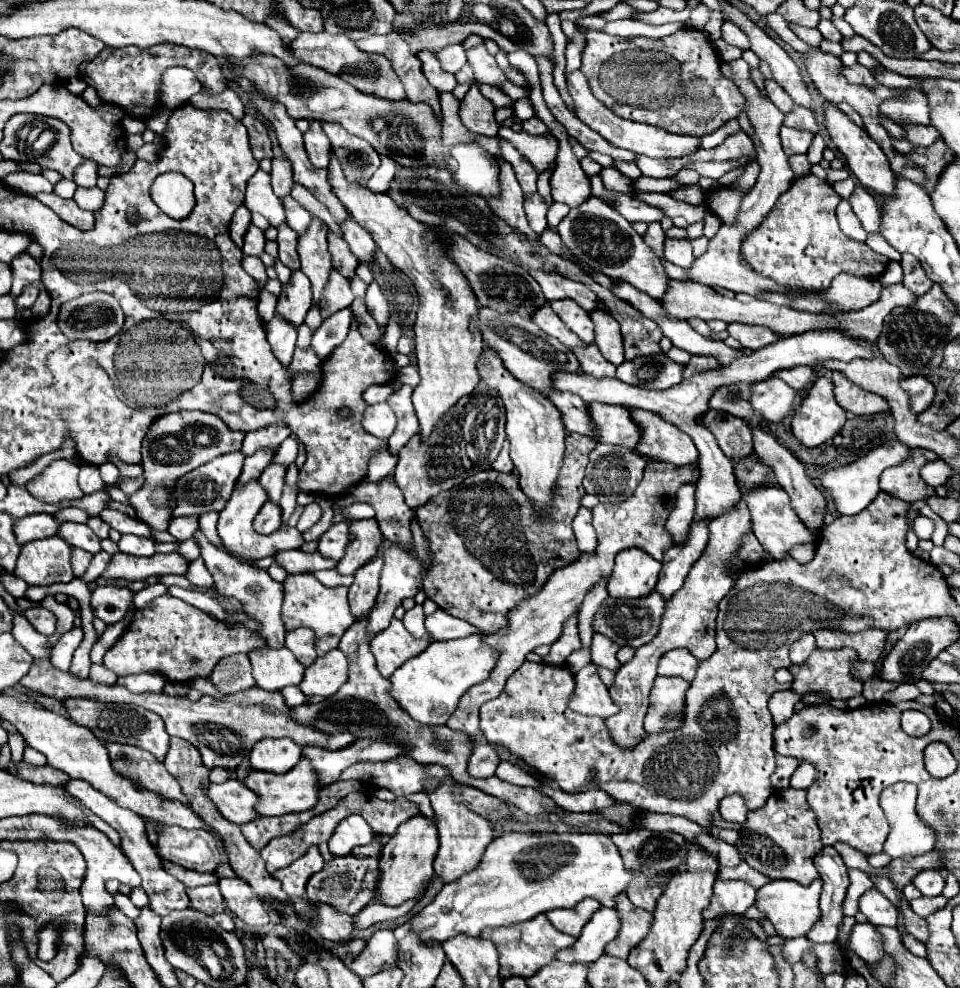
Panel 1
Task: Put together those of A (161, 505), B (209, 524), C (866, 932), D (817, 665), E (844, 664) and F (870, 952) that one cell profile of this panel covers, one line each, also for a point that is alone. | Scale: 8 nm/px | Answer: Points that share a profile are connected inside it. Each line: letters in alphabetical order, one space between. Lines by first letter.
A
B
C F
D E

